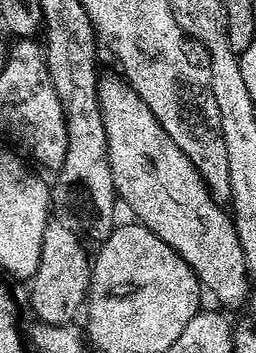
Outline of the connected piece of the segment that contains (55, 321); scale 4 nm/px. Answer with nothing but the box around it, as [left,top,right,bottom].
[29,218,92,326]

